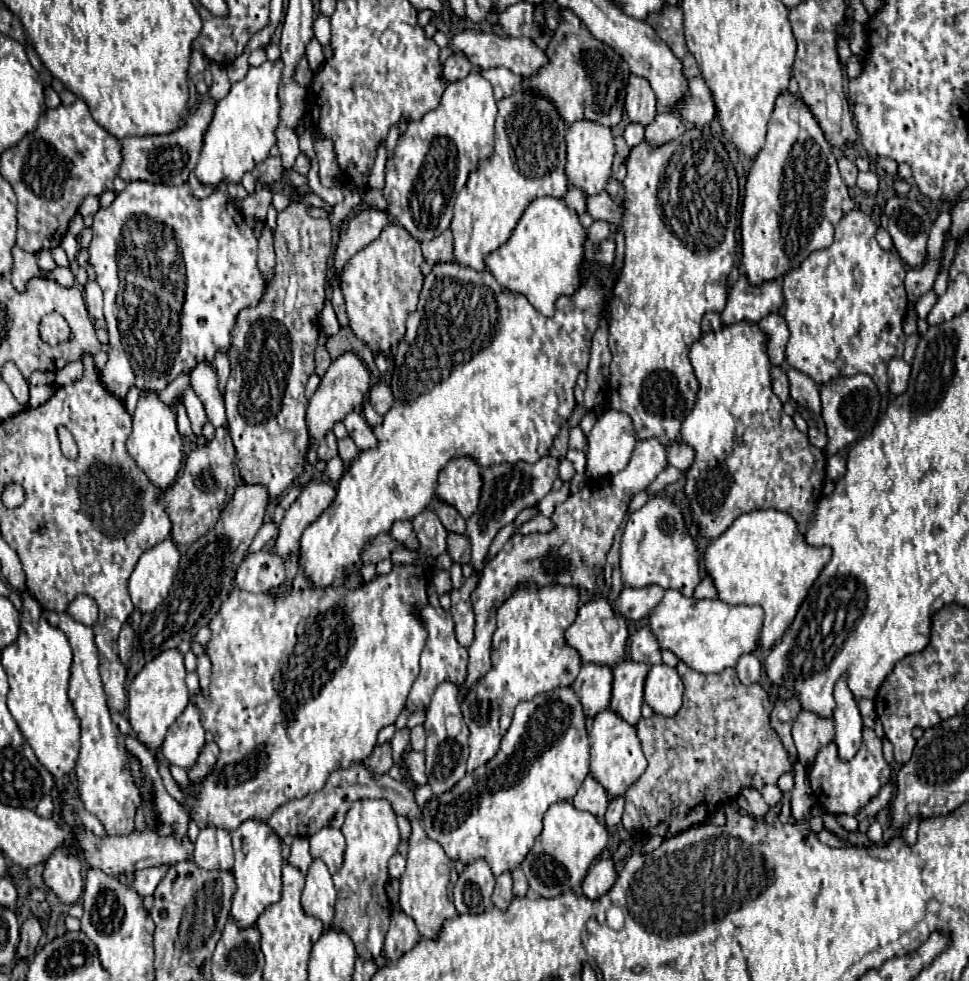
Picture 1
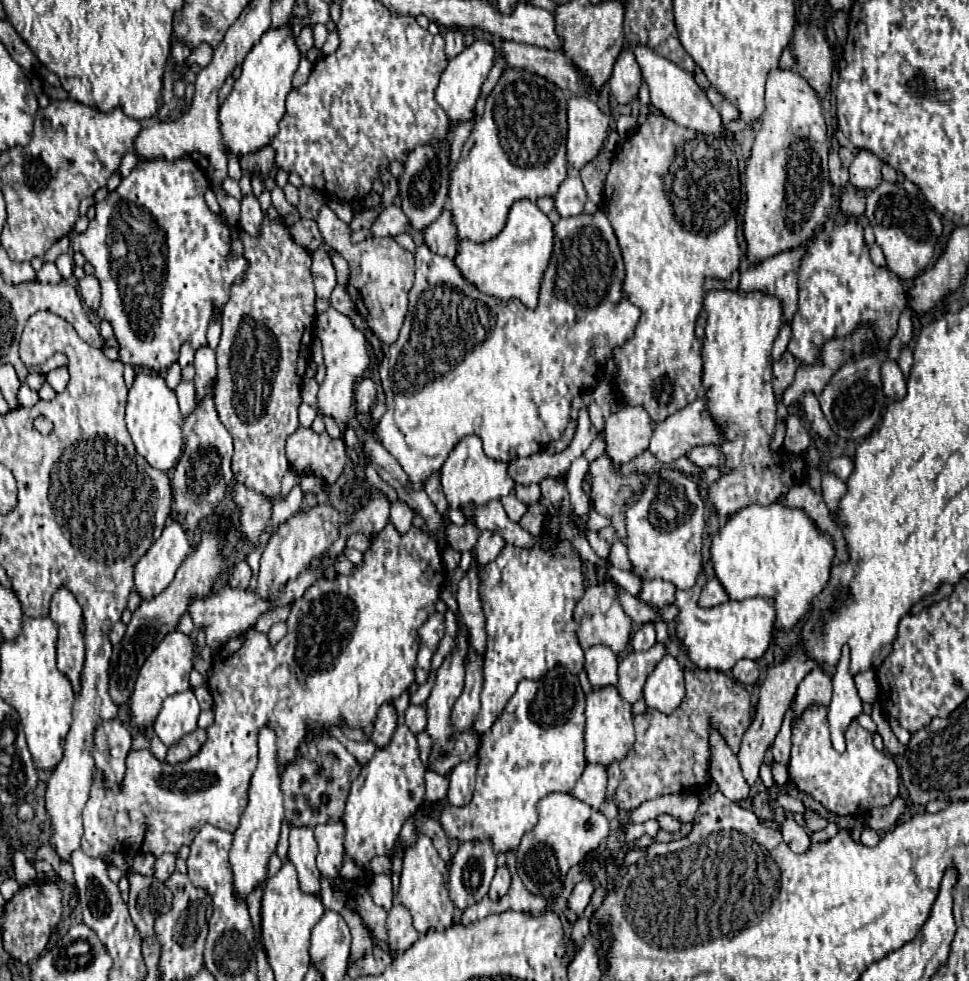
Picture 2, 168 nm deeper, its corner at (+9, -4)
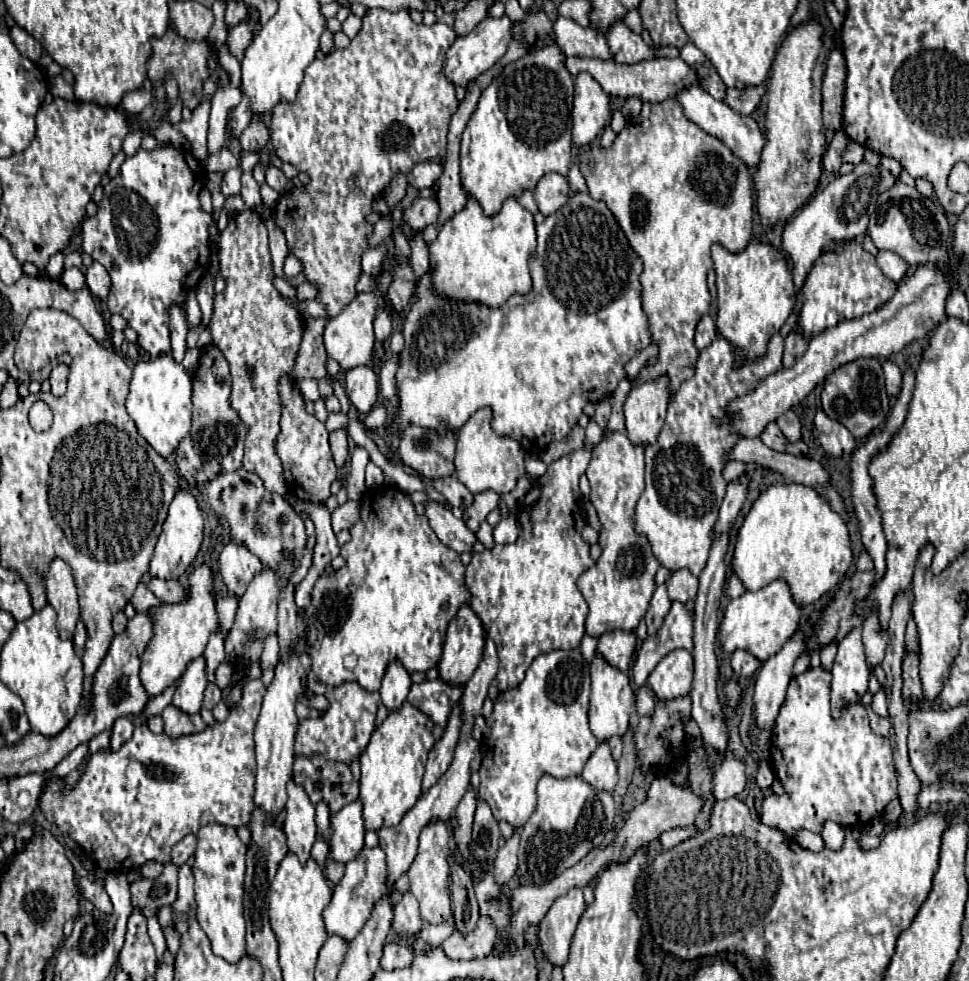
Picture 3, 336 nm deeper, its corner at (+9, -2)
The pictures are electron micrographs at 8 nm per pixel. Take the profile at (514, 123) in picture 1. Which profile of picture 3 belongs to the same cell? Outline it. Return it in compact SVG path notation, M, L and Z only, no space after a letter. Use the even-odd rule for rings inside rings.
M555 44L531 50L527 56L507 64L483 90L461 140L461 182L465 194L477 200L487 216L495 216L503 200L519 198L525 190L533 190L545 174L557 172L567 176L571 164L571 106L573 78L563 66L563 52Z

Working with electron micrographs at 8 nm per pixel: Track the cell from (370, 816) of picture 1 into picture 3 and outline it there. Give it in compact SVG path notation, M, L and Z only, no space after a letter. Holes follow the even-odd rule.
M407 702L397 712L389 712L385 722L373 732L365 752L361 754L359 802L363 804L365 830L397 826L403 814L415 806L421 796L421 780L427 764L427 754L435 744L431 734L433 722Z

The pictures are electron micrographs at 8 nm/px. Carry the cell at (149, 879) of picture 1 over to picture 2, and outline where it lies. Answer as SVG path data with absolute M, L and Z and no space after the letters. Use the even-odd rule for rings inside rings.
M161 854L157 860L155 860L155 878L165 882L173 872L175 872L175 854Z

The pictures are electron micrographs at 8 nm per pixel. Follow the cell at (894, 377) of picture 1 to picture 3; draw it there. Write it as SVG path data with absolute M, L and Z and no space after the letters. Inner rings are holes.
M887 360L883 364L883 372L885 372L885 387L889 396L897 398L901 392L901 370L899 370L899 366L895 362Z

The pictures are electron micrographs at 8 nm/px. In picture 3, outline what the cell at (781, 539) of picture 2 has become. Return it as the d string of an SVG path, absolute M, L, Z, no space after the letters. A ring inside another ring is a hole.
M773 484L753 502L749 514L745 516L731 558L731 570L743 582L745 590L755 592L773 580L785 580L791 590L791 598L801 606L813 606L827 592L831 592L847 574L849 564L853 560L849 530L839 514L835 514L827 500L821 498L813 488L801 484Z

